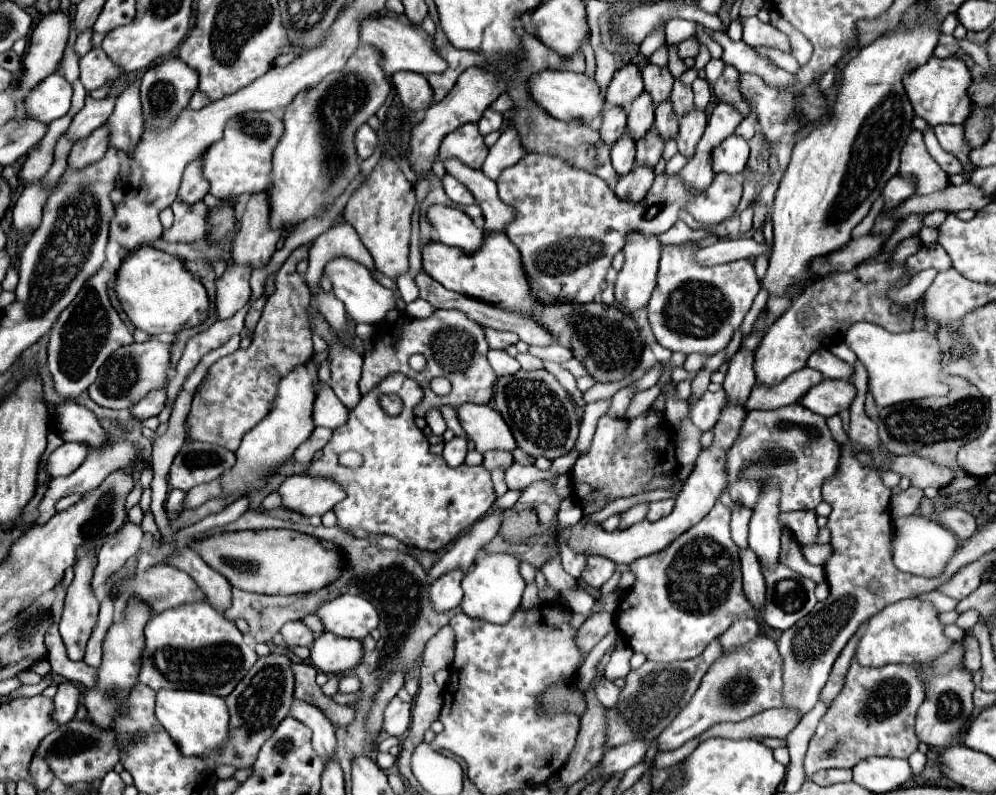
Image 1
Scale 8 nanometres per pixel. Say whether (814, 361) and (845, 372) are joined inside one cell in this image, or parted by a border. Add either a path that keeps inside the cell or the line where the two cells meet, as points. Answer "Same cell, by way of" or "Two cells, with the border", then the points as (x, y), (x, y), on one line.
Same cell, by way of (830, 366)

